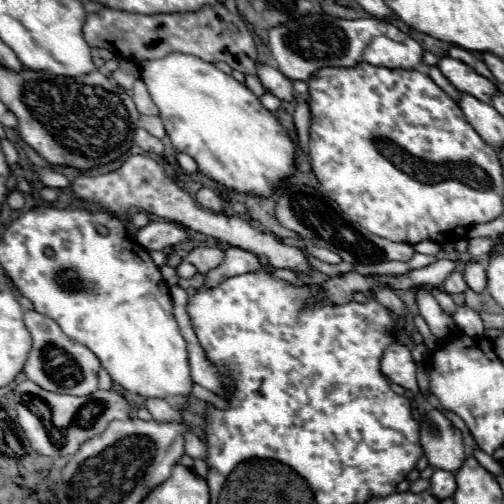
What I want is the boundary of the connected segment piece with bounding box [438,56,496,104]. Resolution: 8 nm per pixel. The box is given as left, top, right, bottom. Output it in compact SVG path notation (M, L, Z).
M444 56L438 62L438 68L442 70L442 74L460 90L460 92L468 92L472 96L476 96L478 100L484 100L486 104L492 102L492 96L496 94L496 84L490 82L488 78L480 76L472 66Z

